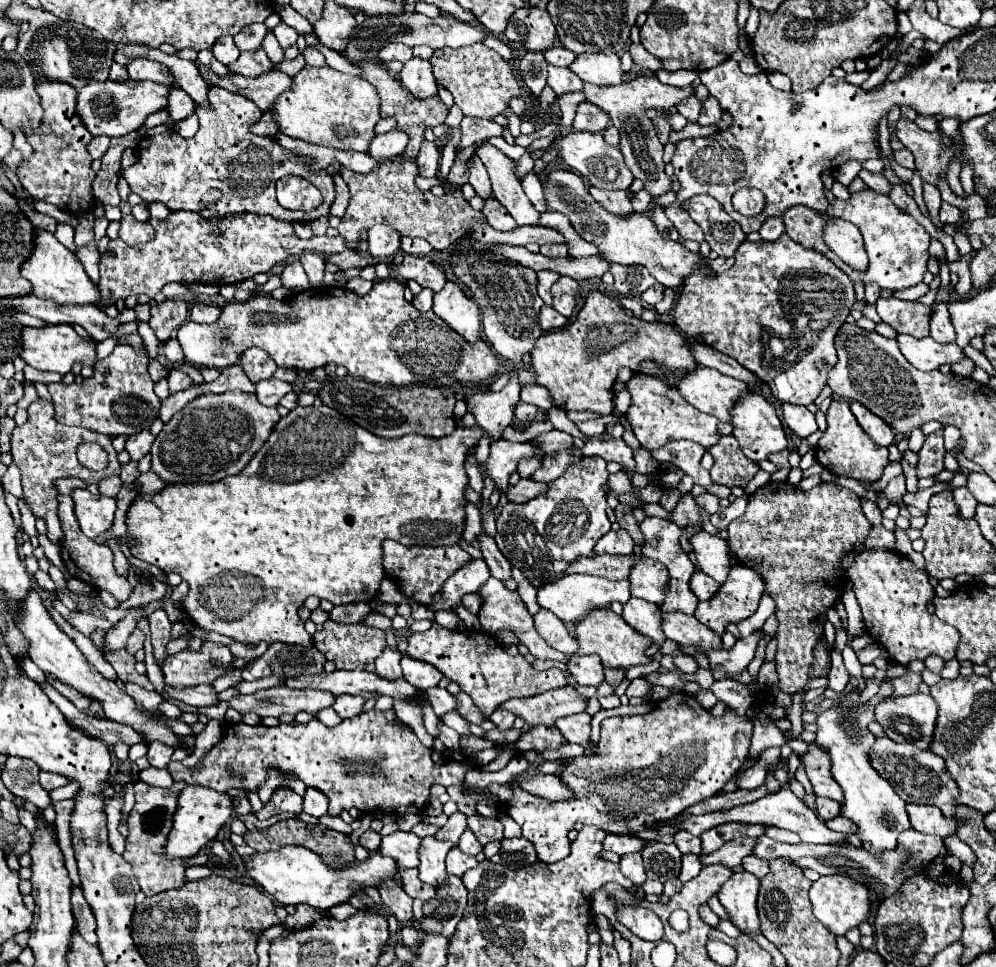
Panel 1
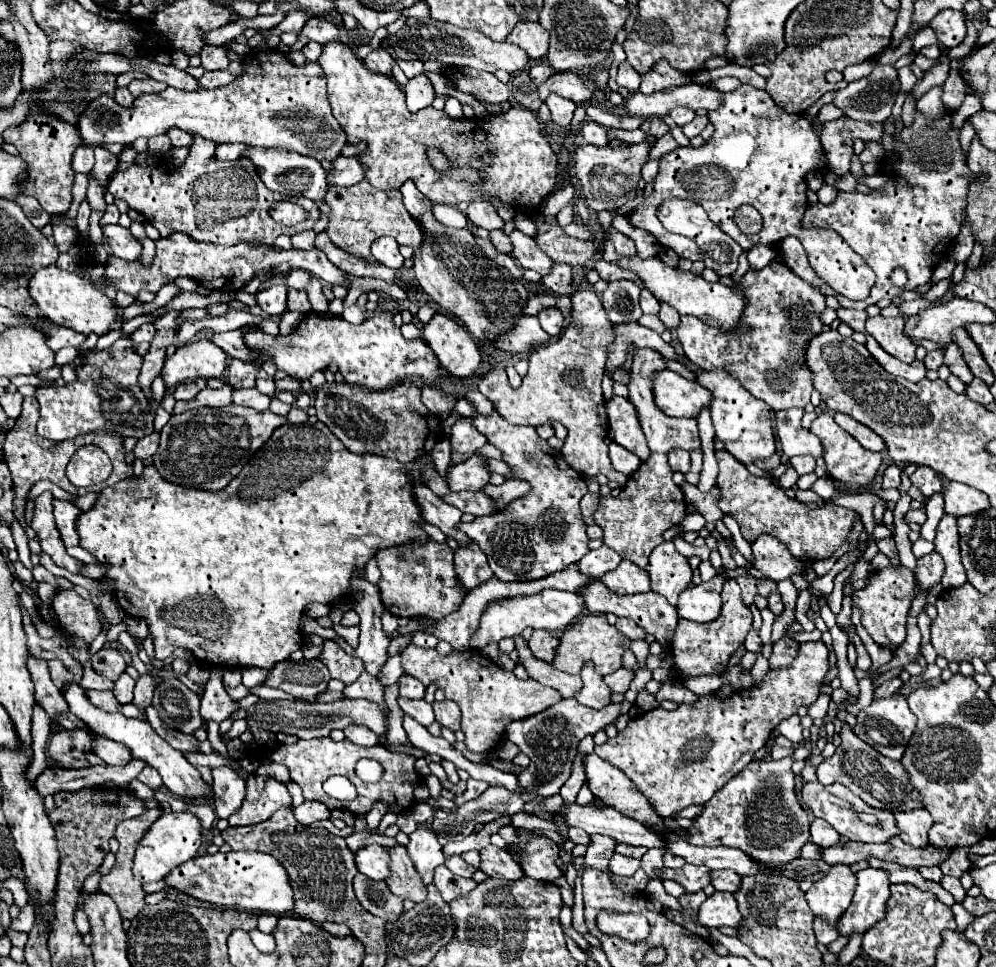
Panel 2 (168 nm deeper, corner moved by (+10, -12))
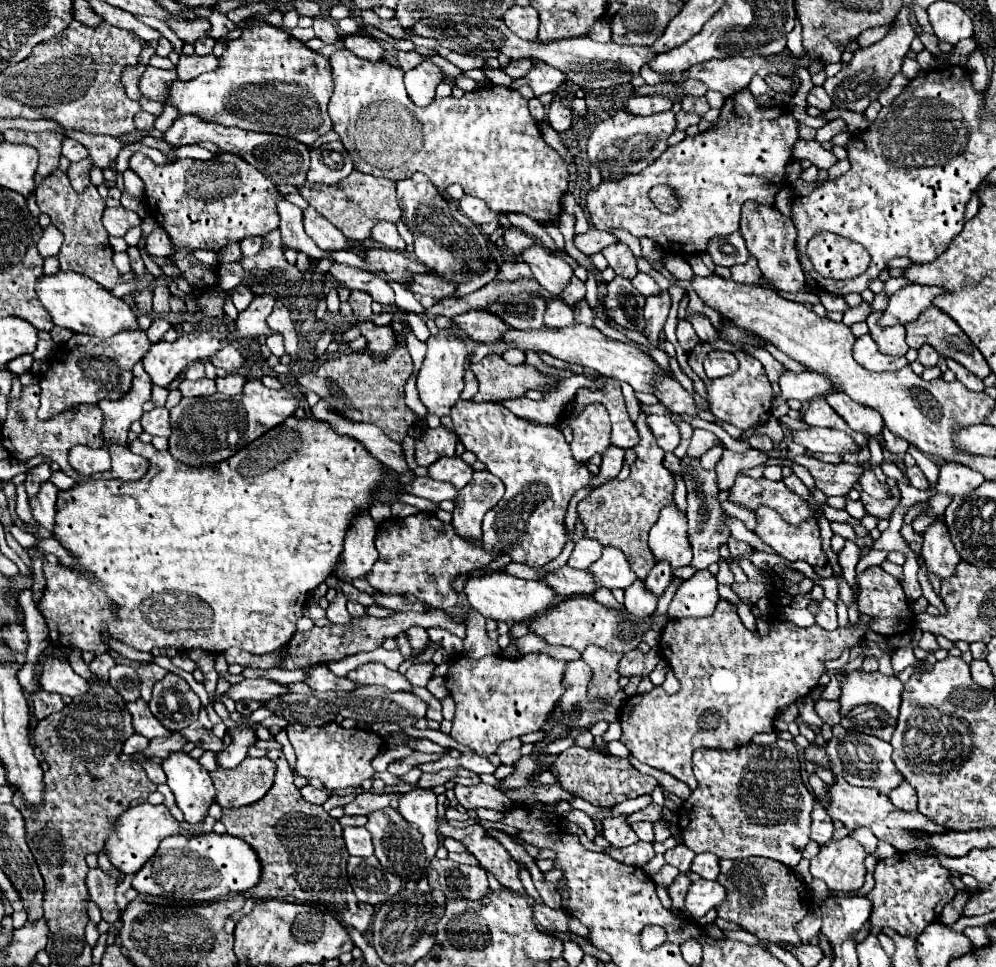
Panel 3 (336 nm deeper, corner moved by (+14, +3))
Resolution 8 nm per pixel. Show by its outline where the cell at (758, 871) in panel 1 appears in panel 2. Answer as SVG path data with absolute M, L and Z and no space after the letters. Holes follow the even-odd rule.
M711 871L711 883L717 891L735 893L737 887L741 887L741 875L735 871Z

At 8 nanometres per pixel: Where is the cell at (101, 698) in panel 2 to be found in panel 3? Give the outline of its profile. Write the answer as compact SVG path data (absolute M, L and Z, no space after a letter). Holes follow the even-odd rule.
M49 656L45 662L45 672L41 676L41 688L47 692L55 692L61 696L81 696L89 690L89 684L85 678L77 676L69 662L61 662L55 656Z

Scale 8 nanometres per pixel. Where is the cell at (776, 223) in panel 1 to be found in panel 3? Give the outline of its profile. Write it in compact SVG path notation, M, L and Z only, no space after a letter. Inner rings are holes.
M751 256L749 262L733 266L731 268L731 280L737 280L739 284L761 284L761 270L757 268L757 260Z

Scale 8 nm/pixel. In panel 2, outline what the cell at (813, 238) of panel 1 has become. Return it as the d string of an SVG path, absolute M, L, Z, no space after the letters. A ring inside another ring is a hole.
M915 113L915 121L911 127L905 127L899 143L899 157L897 159L887 159L885 167L889 169L881 169L883 173L893 177L893 183L887 183L883 189L875 189L873 193L865 195L865 193L839 193L833 205L809 205L803 217L803 227L831 227L835 229L849 245L853 245L853 251L859 253L865 263L875 271L877 281L869 293L869 297L865 301L851 301L845 299L843 295L833 293L833 289L827 289L825 281L815 275L813 267L807 261L807 253L801 245L801 241L797 237L785 237L781 241L781 251L785 251L785 263L805 281L809 281L811 285L815 283L825 295L835 295L837 301L841 303L841 307L847 309L865 309L871 303L877 303L879 299L893 299L897 295L901 295L903 291L915 291L919 285L931 281L931 273L933 267L937 265L937 261L941 259L941 253L935 253L937 243L941 245L949 245L951 239L957 237L961 223L965 221L965 207L967 207L967 187L973 179L973 173L967 167L965 157L961 155L961 147L959 147L959 133L951 129L951 115L939 117L939 119L929 119L923 113ZM895 267L903 267L907 269L909 281L905 283L905 287L895 287L893 283L889 283L889 273Z

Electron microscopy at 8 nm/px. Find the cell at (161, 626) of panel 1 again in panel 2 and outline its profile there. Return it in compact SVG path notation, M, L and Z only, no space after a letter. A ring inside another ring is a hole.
M145 673L145 675L141 675L141 677L137 679L133 703L135 703L141 711L145 711L145 707L151 705L151 697L153 697L153 689L157 687L157 679L159 679L159 677L153 675L153 673Z

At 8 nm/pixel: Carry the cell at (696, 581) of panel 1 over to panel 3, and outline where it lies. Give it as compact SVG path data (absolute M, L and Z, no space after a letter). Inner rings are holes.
M709 570L695 572L687 582L679 586L669 606L669 618L709 616L719 602L717 580Z

